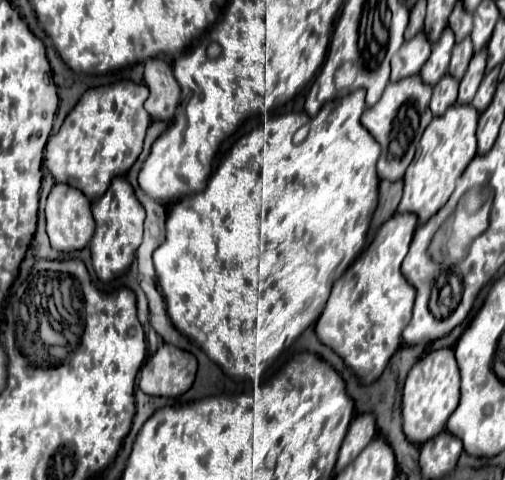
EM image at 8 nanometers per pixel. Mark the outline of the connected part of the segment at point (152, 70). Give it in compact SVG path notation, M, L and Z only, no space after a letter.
M163 59L145 61L145 85L149 87L149 99L145 109L153 121L173 121L181 89L173 77L173 69Z

